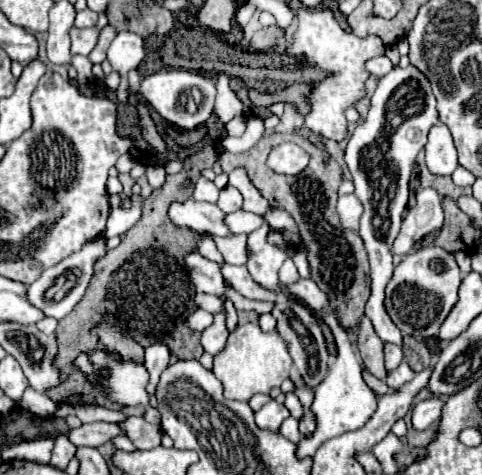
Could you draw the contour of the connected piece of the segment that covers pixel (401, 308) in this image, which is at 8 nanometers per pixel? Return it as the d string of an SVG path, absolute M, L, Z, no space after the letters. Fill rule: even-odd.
M436 245L422 247L394 269L394 277L386 287L386 311L404 335L412 335L416 339L434 337L458 301L460 281L462 271L458 269L452 253Z

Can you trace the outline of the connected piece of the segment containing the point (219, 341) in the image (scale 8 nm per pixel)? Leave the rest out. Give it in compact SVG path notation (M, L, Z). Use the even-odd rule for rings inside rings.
M220 311L214 315L214 323L202 331L202 337L200 337L200 343L204 347L206 353L210 355L218 355L224 345L226 345L226 337L228 337L228 327L226 327L226 313Z

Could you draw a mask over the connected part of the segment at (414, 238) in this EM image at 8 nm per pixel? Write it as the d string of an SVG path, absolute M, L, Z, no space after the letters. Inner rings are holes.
M418 189L416 205L408 211L402 221L400 233L390 247L392 255L406 255L414 243L418 243L430 231L438 231L444 223L444 213L440 207L440 195L436 189Z

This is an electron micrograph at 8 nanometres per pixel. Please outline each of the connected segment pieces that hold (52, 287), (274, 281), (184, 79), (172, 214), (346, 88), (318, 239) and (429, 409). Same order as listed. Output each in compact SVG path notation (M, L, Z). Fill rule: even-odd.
M104 237L84 245L80 251L72 253L70 257L66 257L58 265L50 267L48 271L44 271L44 275L40 275L34 283L28 285L28 289L26 289L28 303L38 307L48 317L54 317L54 319L66 317L72 311L72 307L82 299L82 295L84 295L84 291L88 287L88 281L92 277L94 263L104 255L106 255L106 239Z
M264 225L260 231L254 231L248 235L248 271L256 283L260 283L266 289L278 291L280 281L278 281L278 269L284 263L288 255L280 251L278 247L270 245L266 241L268 227Z
M164 69L164 71L158 71L158 73L152 73L148 77L144 77L140 81L140 93L142 97L148 101L148 105L160 113L160 117L164 117L166 121L170 121L172 125L180 127L180 129L194 129L198 125L202 125L214 111L215 99L216 99L216 81L207 75L204 75L196 71L188 71L182 69ZM194 85L200 85L202 89L202 95L204 95L204 111L196 111L194 115L190 113L178 113L176 111L176 101L178 101L178 93L188 89L188 87L194 87Z
M186 199L182 203L174 201L168 209L168 217L176 227L208 231L212 235L230 235L226 225L222 223L224 213L218 209L218 205L212 203L200 203L194 199Z
M300 8L297 11L298 31L294 35L294 43L290 45L288 55L304 57L306 67L320 67L330 73L324 81L314 85L314 91L310 95L312 111L306 117L306 127L312 131L318 131L326 135L328 139L342 141L346 137L346 117L344 109L352 107L362 95L364 95L364 81L368 79L368 73L364 69L364 61L376 55L382 55L386 51L380 37L366 37L360 39L348 31L344 31L338 21L334 19L330 9L313 10Z
M266 135L252 149L244 153L238 153L238 155L220 153L218 161L224 173L230 173L236 167L244 167L248 171L248 177L256 185L256 189L268 199L270 207L278 205L280 209L286 209L292 215L298 227L298 235L306 247L312 279L322 291L328 293L328 297L332 299L332 305L340 309L338 317L342 325L356 331L356 321L364 313L364 303L368 301L368 295L370 295L370 283L368 283L368 263L364 255L364 243L356 231L342 227L342 221L336 213L336 199L338 199L336 191L342 183L340 165L326 151L318 149L316 145L312 145L310 141L298 135ZM286 141L298 143L310 155L308 167L296 177L280 175L266 165L268 153L276 145Z
M436 397L422 401L422 403L416 403L412 407L412 427L416 431L426 431L434 421L438 421L442 405L444 405L444 401L436 399Z

